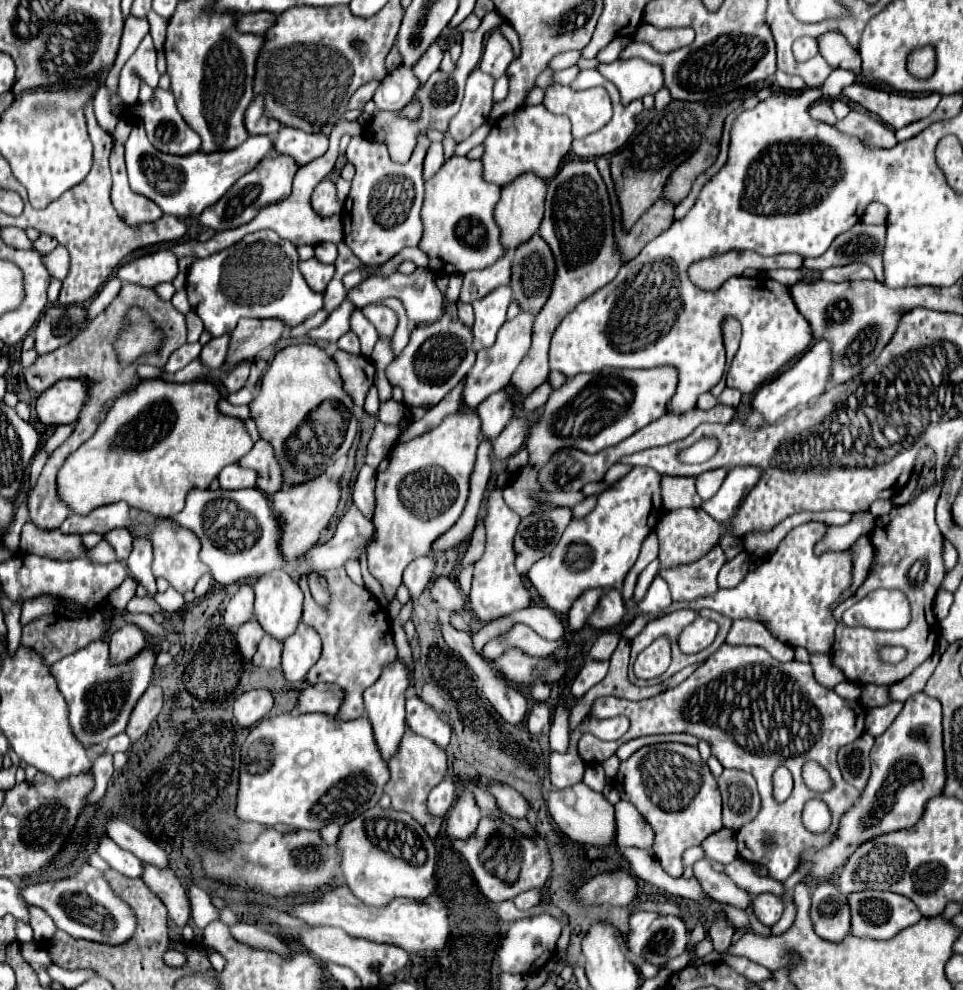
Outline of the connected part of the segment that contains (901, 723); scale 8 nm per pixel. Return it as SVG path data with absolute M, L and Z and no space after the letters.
M923 691L911 695L905 701L901 715L875 741L877 743L873 745L871 775L865 789L861 791L861 797L841 815L839 829L835 831L829 845L825 845L823 849L805 849L801 853L797 869L809 863L811 867L807 869L807 877L811 879L829 881L845 867L845 859L849 859L859 845L879 835L913 827L913 823L923 817L927 801L943 795L947 775L941 729L941 703L935 697L929 697Z

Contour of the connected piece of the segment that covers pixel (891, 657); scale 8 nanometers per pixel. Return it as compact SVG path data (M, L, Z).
M885 647L883 651L881 651L881 659L883 661L889 661L889 663L897 663L897 661L901 661L905 658L907 652L902 647Z

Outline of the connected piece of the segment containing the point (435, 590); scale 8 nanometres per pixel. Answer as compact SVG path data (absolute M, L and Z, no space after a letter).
M437 577L431 585L431 599L447 611L463 613L463 595L449 577Z

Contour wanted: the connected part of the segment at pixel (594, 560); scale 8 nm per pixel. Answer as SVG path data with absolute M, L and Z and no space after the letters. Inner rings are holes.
M635 467L625 479L621 479L617 485L613 485L611 491L601 493L597 497L597 505L593 511L597 511L597 523L589 523L589 515L579 521L571 521L565 529L561 541L553 549L551 555L543 557L529 573L529 581L537 589L537 593L545 599L549 609L557 613L567 613L573 605L573 601L587 589L621 589L625 575L635 565L639 557L639 549L643 539L655 529L655 523L659 519L661 509L661 487L659 487L661 475L649 467Z

